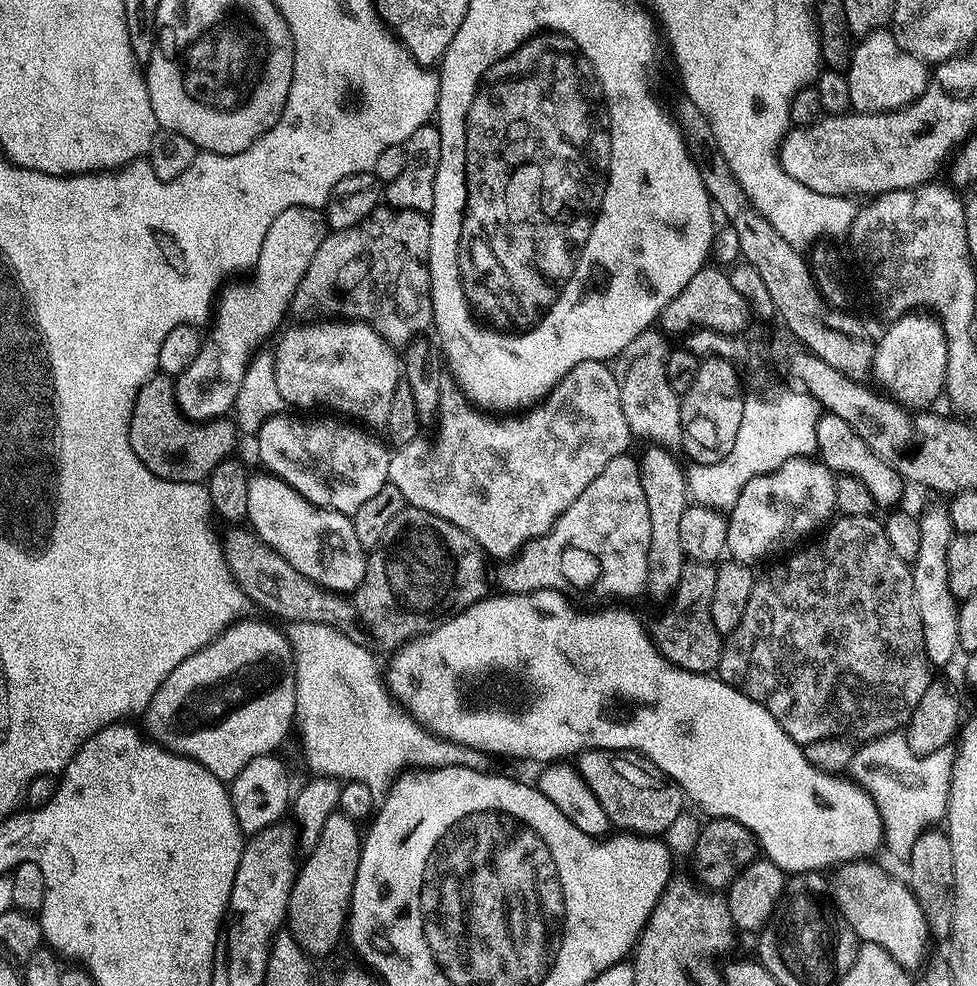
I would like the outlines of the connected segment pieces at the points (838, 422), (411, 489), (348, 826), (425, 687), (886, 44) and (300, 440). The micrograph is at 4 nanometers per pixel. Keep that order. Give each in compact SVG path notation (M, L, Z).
M831 414L821 415L818 424L818 459L833 474L853 476L858 478L858 482L866 482L866 490L870 490L874 502L881 509L895 509L899 505L896 503L904 496L904 488L906 489L904 477L898 474L898 470L894 470L894 466L878 458L878 454L874 454L874 450L870 450L870 446L862 442L854 426L850 426L850 422L846 422L843 418Z
M602 360L578 362L570 374L560 379L556 389L525 415L529 415L525 420L513 424L499 424L499 419L474 407L451 378L441 379L438 410L432 457L425 464L406 465L405 476L393 475L390 483L402 490L411 507L426 510L470 534L489 557L515 557L532 540L545 536L578 494L606 470L611 460L625 455L628 443L634 440L626 414L622 414L615 371Z
M337 810L326 818L322 830L315 837L316 845L312 848L312 853L308 857L303 857L296 873L296 881L292 884L290 898L288 899L288 914L286 917L287 931L291 932L296 939L298 946L303 952L307 952L309 957L324 956L336 943L346 928L346 917L350 912L352 903L352 887L354 878L358 870L360 861L360 845L362 843L362 832L359 832L357 821L345 816L343 812Z
M542 590L542 591L541 591L541 592L517 592L517 593L515 593L515 594L499 594L499 595L500 595L500 596L495 596L495 594L492 594L492 595L489 595L489 596L488 596L488 597L487 597L487 598L485 598L485 599L482 599L482 600L480 600L480 601L478 601L478 603L476 603L476 604L475 604L475 605L474 605L474 606L470 606L470 607L469 607L469 608L467 608L467 609L466 609L466 611L464 611L464 612L459 612L459 614L457 614L457 616L451 616L451 617L450 617L450 618L449 618L449 619L448 619L448 620L446 620L446 621L444 621L444 623L443 623L443 624L439 624L439 625L438 625L438 626L437 626L437 627L436 627L436 629L434 629L434 630L433 630L433 631L432 631L432 632L426 632L426 633L423 633L423 634L421 634L421 635L419 635L419 636L417 636L417 637L416 637L416 639L414 639L414 640L409 640L409 641L408 641L408 643L407 643L407 644L401 644L401 645L400 645L400 647L399 647L399 648L397 648L397 649L395 649L395 651L393 651L393 652L392 652L392 653L391 653L391 656L392 656L392 661L390 661L390 662L389 662L389 664L388 664L388 668L387 668L387 664L386 664L386 687L387 687L387 689L388 689L388 691L389 691L389 693L390 693L390 695L391 695L391 697L392 697L392 699L393 699L393 701L395 701L395 703L396 703L396 704L398 704L398 705L399 705L399 706L400 706L400 708L402 708L402 709L403 709L403 710L404 710L404 712L406 712L406 713L407 713L407 714L408 714L408 715L409 715L409 716L412 716L412 717L413 717L413 719L415 719L415 720L416 720L416 721L417 721L417 723L419 723L419 724L420 724L420 725L421 725L421 727L423 727L423 728L424 728L424 729L426 729L426 730L427 730L427 731L428 731L428 732L430 732L430 733L432 733L432 735L433 735L433 736L440 736L440 737L441 737L441 739L443 739L443 740L449 740L449 741L450 741L450 742L454 742L454 743L455 743L455 744L461 744L461 745L462 745L462 746L466 746L466 747L467 747L467 748L477 748L477 750L478 750L478 751L480 751L480 752L486 752L486 753L489 753L489 754L491 754L491 755L492 755L492 756L493 756L493 757L496 757L496 756L513 756L513 758L514 758L514 759L516 759L516 760L544 760L544 761L543 761L543 762L560 762L560 761L563 761L563 760L564 760L564 759L565 759L565 758L570 758L570 757L566 757L566 756L572 756L572 758L576 758L576 757L579 757L579 755L580 755L580 753L582 753L582 752L586 752L586 751L589 751L589 750L591 750L591 749L593 749L593 748L607 748L607 749L609 749L609 750L627 750L627 751L628 751L628 752L629 752L629 753L632 753L632 754L639 754L639 755L641 755L641 756L643 756L643 757L644 757L644 759L646 759L646 760L648 760L648 761L650 761L650 763L651 763L651 764L653 764L653 765L654 765L654 766L655 766L655 768L656 768L656 769L657 769L657 770L659 770L659 772L662 772L662 773L664 773L664 775L665 775L665 776L667 776L667 777L668 777L668 779L669 779L669 780L672 780L672 781L674 781L674 782L675 782L675 783L676 783L676 785L678 785L678 786L679 786L679 787L680 787L680 788L681 788L681 790L682 790L682 791L684 791L684 794L685 794L685 797L687 797L687 799L688 799L688 800L689 800L689 801L691 801L691 803L692 803L692 800L693 800L693 802L694 802L694 803L696 803L696 804L697 804L697 806L698 806L698 807L700 807L700 808L701 808L701 810L702 810L702 811L704 811L704 812L705 812L705 814L706 814L706 815L705 815L705 817L708 817L708 818L719 818L719 819L721 819L721 820L733 820L733 821L734 821L734 822L738 822L738 823L739 823L739 824L741 824L741 825L742 825L742 826L746 826L746 830L750 830L750 831L751 831L751 832L752 832L752 834L753 834L753 836L755 836L755 838L756 838L756 840L757 840L757 843L758 843L758 844L759 844L759 847L760 847L760 848L761 848L761 849L762 849L762 852L763 852L763 855L764 855L764 856L765 856L765 857L767 857L767 859L770 859L770 860L772 860L772 861L773 861L773 862L775 862L775 864L777 864L777 865L778 865L778 866L779 866L779 868L780 868L780 869L782 869L782 871L784 871L784 872L785 872L785 873L786 873L786 874L799 874L799 873L801 873L801 872L820 872L820 871L821 871L821 870L825 870L825 869L824 869L824 868L828 868L828 867L830 867L830 868L829 868L829 869L831 869L831 868L832 868L832 867L833 867L833 866L839 866L839 865L841 865L841 864L843 864L843 863L845 863L845 862L847 862L847 861L850 861L850 860L862 860L862 859L865 859L865 858L868 858L868 857L871 857L871 856L872 856L872 855L873 855L873 854L872 854L872 853L871 853L871 852L872 852L872 851L874 851L874 850L875 850L875 848L876 848L876 847L877 847L877 848L878 848L878 849L879 849L879 848L880 848L880 847L881 847L881 844L882 844L882 841L883 841L883 838L884 838L884 827L883 827L883 826L882 826L882 824L881 824L881 818L880 818L880 815L879 815L879 814L878 814L878 812L877 812L877 810L876 810L876 807L875 807L875 806L874 806L874 804L873 804L873 802L872 802L872 800L871 800L871 799L870 799L870 798L869 798L869 796L868 796L868 795L866 795L866 794L865 794L865 792L864 792L864 791L862 791L862 790L861 790L861 789L860 789L860 787L859 787L859 785L858 785L858 784L856 784L856 783L854 783L854 782L853 782L853 781L852 781L852 780L851 780L851 779L848 779L848 778L845 778L845 777L844 777L844 776L843 776L843 775L840 775L840 774L833 774L833 773L831 773L831 772L819 772L819 771L818 771L818 770L817 770L817 768L815 768L815 767L814 767L814 766L810 766L810 762L806 762L806 754L805 754L805 753L804 753L804 750L803 750L803 747L801 747L801 745L799 745L799 744L796 744L796 743L794 743L794 742L793 742L793 741L792 741L792 739L791 739L791 738L790 738L790 734L786 734L786 730L782 730L782 726L778 726L778 722L777 722L777 721L776 721L776 719L775 719L775 718L774 718L774 714L770 714L770 710L766 710L766 709L765 709L765 708L764 708L764 707L763 707L763 706L761 706L761 705L760 705L760 704L759 704L759 703L758 703L758 702L754 702L754 701L753 701L753 700L752 700L752 699L750 699L750 698L749 698L749 696L747 696L747 695L746 695L746 694L742 694L742 693L741 693L741 692L740 692L740 691L739 691L739 690L737 690L737 689L736 689L736 688L735 688L735 687L734 687L734 686L730 686L730 685L729 685L729 684L728 684L728 683L726 683L726 681L725 681L725 680L722 680L722 679L719 679L719 678L717 678L717 677L716 677L716 676L715 676L715 675L712 675L712 674L705 674L705 673L703 673L703 672L688 672L688 671L686 671L686 669L685 669L685 668L680 668L680 667L678 667L678 666L677 666L677 664L671 664L671 663L670 663L670 662L669 662L669 660L667 660L667 659L666 659L666 657L664 657L664 655L663 655L663 654L661 654L661 653L660 653L660 650L659 650L659 647L658 647L658 644L657 644L657 641L656 641L656 640L655 640L655 639L653 639L653 637L652 637L652 640L651 640L651 638L650 638L650 637L648 637L648 632L647 632L647 630L646 630L646 629L644 629L644 624L643 624L643 622L642 622L642 621L640 621L640 620L639 620L639 618L638 618L638 617L636 617L636 616L635 616L635 614L634 614L634 613L632 613L632 612L631 612L631 610L630 610L630 609L628 609L628 608L604 608L604 607L608 607L608 606L600 606L600 607L597 607L597 608L600 608L600 609L598 609L598 610L597 610L597 612L579 612L579 610L578 610L578 609L576 609L576 608L575 608L575 606L574 606L574 605L572 605L572 604L575 604L575 603L573 603L573 601L572 601L572 600L571 600L571 599L569 599L569 597L567 597L567 596L565 596L565 595L564 595L564 593L563 593L563 592L551 592L551 591L550 591L550 590Z
M877 30L868 33L853 47L846 75L848 98L857 113L895 112L914 103L924 93L930 79L930 68L924 61L906 54L906 50L902 50L892 37L891 31Z
M304 414L288 415L272 416L261 426L254 436L256 452L260 455L261 462L268 467L265 469L282 482L286 482L295 492L302 494L302 498L306 498L319 508L351 514L358 510L358 506L366 503L373 494L378 494L378 490L382 490L384 484L389 483L390 473L393 471L392 460L388 457L389 445L383 439L375 440L372 437L375 435L371 431L340 418L307 420L304 417L307 415Z

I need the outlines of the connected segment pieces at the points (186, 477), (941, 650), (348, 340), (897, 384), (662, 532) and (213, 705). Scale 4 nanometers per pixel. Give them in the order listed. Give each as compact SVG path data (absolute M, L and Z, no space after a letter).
M153 374L136 392L132 416L128 420L128 441L134 454L158 478L198 484L224 460L233 455L238 429L231 419L190 420L176 404L173 377Z
M936 504L924 513L919 513L922 546L918 550L916 563L911 565L914 578L914 594L922 618L922 634L925 640L925 652L932 666L948 664L960 652L958 642L958 597L952 593L948 577L948 551L954 535L948 508Z
M349 318L324 319L328 320L320 320L317 324L300 324L297 328L285 327L279 333L280 341L276 344L276 356L272 360L278 394L282 394L285 405L292 407L293 404L296 410L329 408L332 411L329 413L339 414L372 430L376 430L379 424L380 427L387 425L390 402L394 402L394 386L402 383L402 360L397 349L387 344L371 324Z
M909 314L899 316L887 327L884 337L875 341L871 375L901 408L931 409L928 407L945 391L948 378L948 343L939 320L928 314Z
M659 446L645 447L644 456L639 457L640 477L642 478L642 488L646 490L646 506L650 509L650 554L648 555L648 587L647 595L653 596L656 600L664 600L673 595L682 578L682 570L686 563L686 557L682 550L681 523L682 514L690 506L688 494L688 477L685 469L680 468L678 461L672 457L673 453Z
M244 618L237 623L230 624L222 635L209 642L202 650L190 654L190 658L186 658L180 663L165 678L162 686L158 686L154 698L148 703L148 711L142 716L142 721L144 720L145 726L148 727L147 735L160 747L168 752L174 752L178 756L185 756L187 760L198 762L203 768L210 770L210 774L214 774L214 778L225 782L231 782L254 758L275 753L276 747L287 738L288 731L290 733L293 731L296 718L296 669L292 662L292 646L288 642L288 637L283 631L279 632L278 629L271 628L270 625L263 624L260 620L248 619Z

